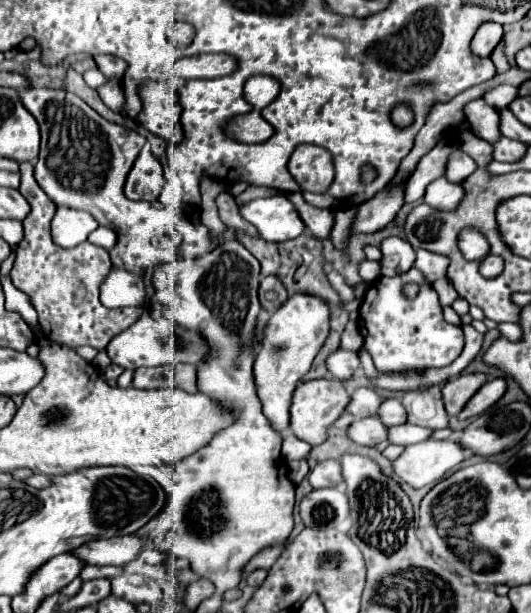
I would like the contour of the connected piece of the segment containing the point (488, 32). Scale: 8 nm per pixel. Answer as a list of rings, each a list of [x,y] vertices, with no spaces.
[[[485,22],[475,33],[470,44],[471,50],[478,56],[489,58],[493,46],[497,46],[497,40],[501,38],[503,38],[503,26],[495,22]]]

